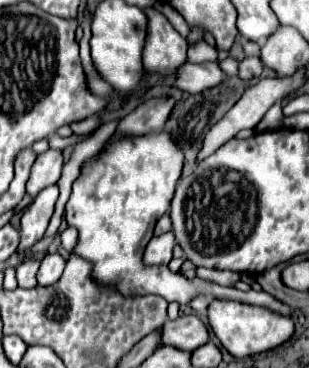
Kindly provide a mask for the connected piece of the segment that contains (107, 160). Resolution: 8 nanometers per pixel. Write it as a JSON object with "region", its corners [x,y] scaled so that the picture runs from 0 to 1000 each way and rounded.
{"region":[[[492,359],[479,370],[401,375],[401,380],[362,386],[324,413],[324,424],[311,424],[304,435],[278,435],[252,489],[233,500],[233,527],[227,527],[227,543],[214,549],[214,582],[207,582],[220,614],[252,625],[252,658],[246,658],[233,685],[298,717],[298,745],[291,750],[324,777],[362,777],[362,783],[375,777],[375,788],[401,804],[408,799],[414,804],[498,799],[498,804],[524,804],[544,821],[608,826],[634,804],[660,799],[660,804],[680,804],[680,810],[718,810],[718,815],[783,821],[783,826],[809,826],[809,832],[848,832],[848,837],[867,837],[893,853],[945,859],[945,837],[932,826],[906,821],[880,799],[861,799],[854,788],[841,788],[841,793],[828,793],[828,788],[783,793],[757,777],[731,783],[731,777],[712,777],[699,766],[654,761],[641,750],[634,755],[602,755],[583,739],[557,739],[544,723],[479,723],[460,707],[466,679],[472,679],[479,658],[498,641],[498,614],[505,614],[511,592],[531,576],[544,576],[544,565],[550,565],[550,549],[563,538],[563,516],[570,516],[570,495],[589,473],[589,435],[595,435],[595,418],[583,418],[583,408],[570,408],[570,397],[557,397],[557,380],[531,359]]]}

